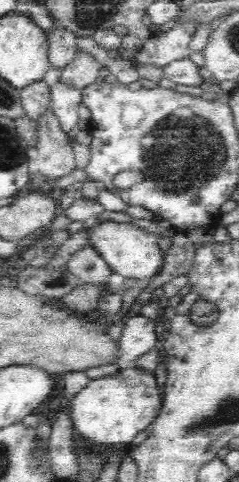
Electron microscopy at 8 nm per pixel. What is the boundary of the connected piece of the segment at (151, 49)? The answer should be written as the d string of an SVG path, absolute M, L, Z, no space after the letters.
M178 22L172 30L158 32L158 36L143 44L134 61L164 68L169 62L188 57L189 42L198 26L198 22Z

